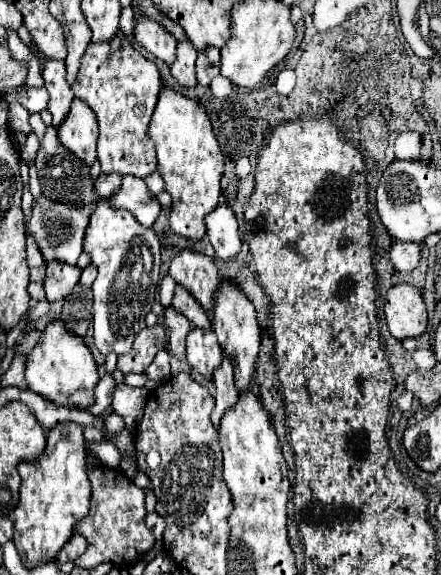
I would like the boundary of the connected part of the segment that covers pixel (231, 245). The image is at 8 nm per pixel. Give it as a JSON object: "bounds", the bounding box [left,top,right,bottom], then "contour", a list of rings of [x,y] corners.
{"bounds":[207,203,241,259],"contour":[[[227,203],[217,205],[207,217],[207,235],[215,249],[215,253],[221,259],[231,259],[241,249],[241,237],[239,237],[239,223],[233,213],[233,209]]]}

